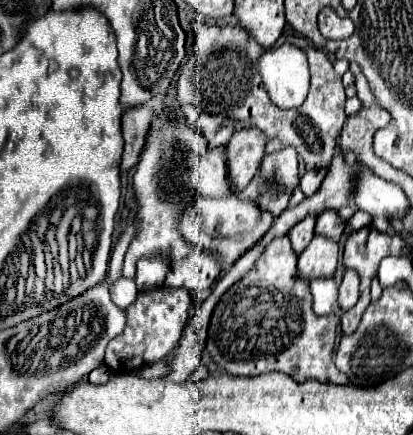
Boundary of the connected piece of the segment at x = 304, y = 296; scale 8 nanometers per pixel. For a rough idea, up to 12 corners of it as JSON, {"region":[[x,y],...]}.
{"region":[[284,235],[218,301],[230,375],[348,383]]}

